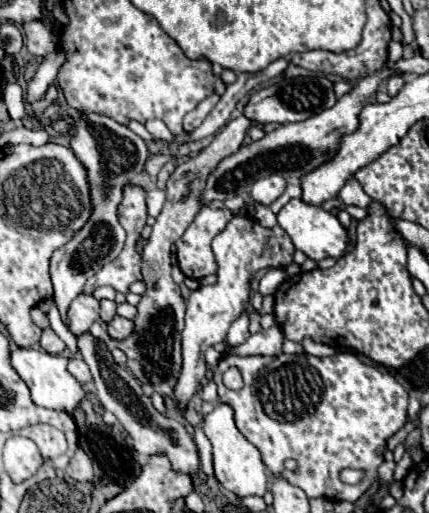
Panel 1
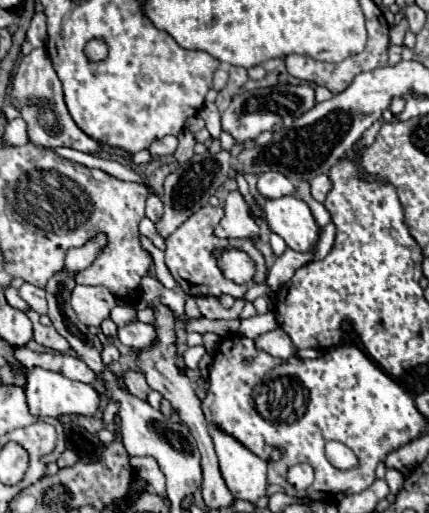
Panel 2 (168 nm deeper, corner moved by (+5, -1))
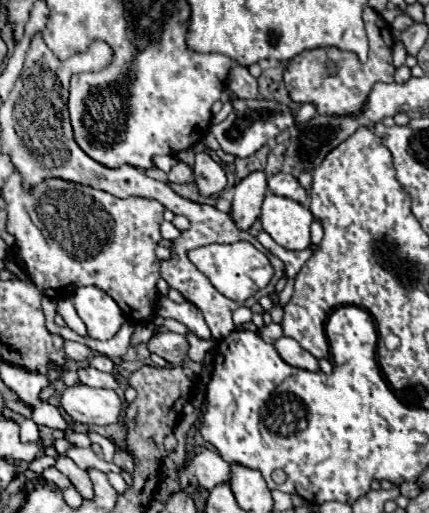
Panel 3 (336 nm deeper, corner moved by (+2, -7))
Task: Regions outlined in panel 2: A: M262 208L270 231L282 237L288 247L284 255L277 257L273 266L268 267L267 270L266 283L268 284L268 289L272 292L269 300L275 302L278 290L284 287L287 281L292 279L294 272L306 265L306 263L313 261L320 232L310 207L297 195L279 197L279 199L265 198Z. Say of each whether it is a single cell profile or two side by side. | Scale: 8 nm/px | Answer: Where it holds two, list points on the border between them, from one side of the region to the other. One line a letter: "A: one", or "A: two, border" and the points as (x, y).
A: two, border (315, 247), (306, 251), (288, 248)

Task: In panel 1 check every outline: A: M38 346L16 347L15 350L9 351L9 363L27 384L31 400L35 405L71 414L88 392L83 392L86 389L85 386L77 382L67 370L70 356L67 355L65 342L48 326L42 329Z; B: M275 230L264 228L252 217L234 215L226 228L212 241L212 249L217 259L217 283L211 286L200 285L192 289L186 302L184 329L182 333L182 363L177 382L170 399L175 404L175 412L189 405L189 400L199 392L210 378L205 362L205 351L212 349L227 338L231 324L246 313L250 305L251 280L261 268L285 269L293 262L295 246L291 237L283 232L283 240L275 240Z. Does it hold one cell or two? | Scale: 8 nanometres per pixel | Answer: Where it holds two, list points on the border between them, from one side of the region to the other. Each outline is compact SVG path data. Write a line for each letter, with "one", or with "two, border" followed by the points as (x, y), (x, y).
A: two, border (38, 347), (53, 354), (66, 354)
B: one

